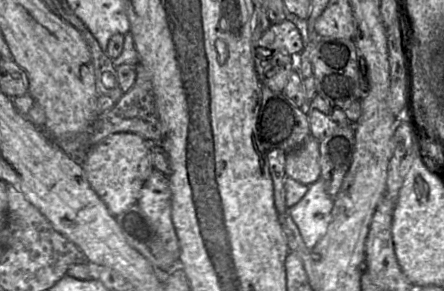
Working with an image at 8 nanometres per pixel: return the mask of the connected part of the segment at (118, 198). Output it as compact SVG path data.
M131 132L111 134L90 147L81 166L88 183L114 217L137 203L142 187L154 169L150 142Z

